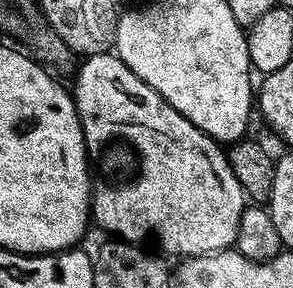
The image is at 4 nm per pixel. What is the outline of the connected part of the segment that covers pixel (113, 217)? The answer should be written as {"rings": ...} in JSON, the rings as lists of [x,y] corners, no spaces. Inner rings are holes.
{"rings":[[[115,53],[89,54],[81,62],[84,63],[76,74],[76,87],[71,87],[70,93],[80,117],[91,166],[91,221],[109,230],[112,233],[109,235],[133,244],[143,243],[147,234],[153,234],[165,255],[216,254],[235,247],[246,199],[242,184],[238,184],[228,163],[225,147],[190,124],[146,80],[138,80]]]}

